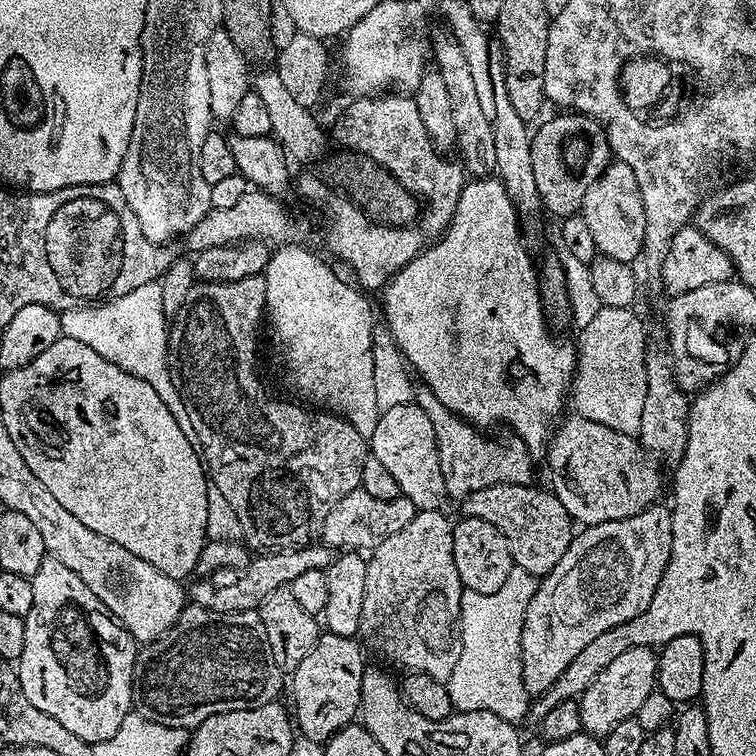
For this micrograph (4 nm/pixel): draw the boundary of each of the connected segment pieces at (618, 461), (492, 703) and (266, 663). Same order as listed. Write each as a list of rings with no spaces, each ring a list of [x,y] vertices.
[[[569,416],[569,420],[560,429],[557,427],[553,431],[546,450],[546,461],[548,460],[550,472],[550,490],[562,502],[575,523],[588,527],[606,521],[617,521],[618,518],[637,516],[661,499],[660,491],[663,488],[665,491],[666,476],[664,480],[656,465],[657,457],[647,452],[636,436],[610,430],[610,426],[602,426],[602,422],[590,422],[590,418],[585,416]]]
[[[513,566],[506,582],[498,586],[494,594],[478,594],[464,591],[460,599],[460,637],[462,638],[462,654],[458,654],[458,666],[454,666],[452,677],[447,680],[448,693],[452,699],[452,707],[456,712],[473,712],[474,710],[490,710],[498,714],[498,718],[506,718],[508,723],[519,725],[524,712],[530,708],[530,693],[524,688],[522,674],[522,658],[520,657],[520,639],[522,626],[526,618],[526,606],[530,606],[530,598],[534,598],[537,577],[526,570]]]
[[[189,603],[182,610],[178,622],[174,626],[170,626],[170,630],[166,630],[166,634],[162,634],[157,640],[143,645],[137,651],[136,665],[132,675],[132,702],[135,711],[148,720],[158,722],[162,726],[191,730],[197,728],[202,722],[206,722],[206,718],[210,718],[214,714],[226,714],[230,710],[250,710],[254,706],[273,703],[279,697],[276,695],[280,692],[280,679],[282,679],[282,673],[278,662],[274,662],[274,654],[270,654],[270,642],[266,638],[266,626],[262,626],[259,611],[219,612],[218,610],[206,610],[202,606]]]

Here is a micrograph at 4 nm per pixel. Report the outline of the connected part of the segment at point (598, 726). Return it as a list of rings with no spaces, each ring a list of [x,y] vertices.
[[[643,644],[625,646],[622,654],[618,654],[618,658],[614,658],[614,662],[610,662],[610,666],[606,666],[606,670],[602,670],[598,678],[594,678],[594,682],[590,682],[587,690],[578,697],[583,731],[589,736],[603,738],[610,730],[614,730],[614,726],[618,726],[618,722],[633,719],[637,715],[639,708],[656,688],[656,657],[657,653]]]

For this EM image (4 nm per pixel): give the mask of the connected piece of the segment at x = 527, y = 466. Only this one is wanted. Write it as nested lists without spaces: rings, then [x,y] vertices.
[[[419,389],[414,402],[426,413],[434,427],[434,438],[438,442],[438,462],[442,462],[442,478],[446,478],[448,496],[463,498],[474,494],[474,490],[486,490],[486,486],[499,484],[532,484],[534,457],[528,447],[518,438],[491,440],[481,429],[471,426],[449,410],[430,390]]]

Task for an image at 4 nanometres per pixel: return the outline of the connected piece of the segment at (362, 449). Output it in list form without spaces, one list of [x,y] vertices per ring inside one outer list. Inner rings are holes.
[[[263,275],[238,278],[236,282],[206,280],[193,284],[190,292],[186,294],[184,305],[170,320],[168,365],[170,366],[170,378],[174,378],[174,386],[178,394],[182,394],[182,402],[186,402],[186,410],[194,425],[192,434],[206,465],[208,479],[211,484],[218,486],[218,490],[222,490],[226,502],[230,502],[230,507],[233,508],[234,515],[238,518],[238,526],[242,526],[243,543],[252,550],[277,552],[278,550],[305,548],[323,533],[326,514],[330,514],[330,510],[335,504],[342,502],[346,494],[360,487],[362,466],[364,459],[370,455],[370,448],[366,443],[366,437],[358,434],[358,430],[354,430],[354,426],[350,426],[350,422],[346,422],[342,417],[334,416],[323,410],[313,410],[300,402],[291,404],[288,400],[272,400],[271,394],[264,389],[264,384],[260,381],[259,374],[256,373],[256,335],[260,332],[260,319],[263,321],[266,316],[265,302],[266,282]]]

